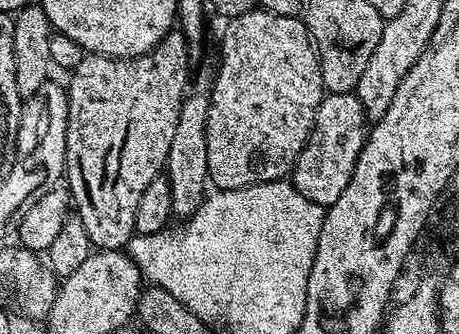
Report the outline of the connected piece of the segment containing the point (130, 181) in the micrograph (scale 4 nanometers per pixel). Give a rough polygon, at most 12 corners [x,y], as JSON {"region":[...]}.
{"region":[[189,44],[82,56],[65,177],[98,249],[124,250],[162,176]]}

